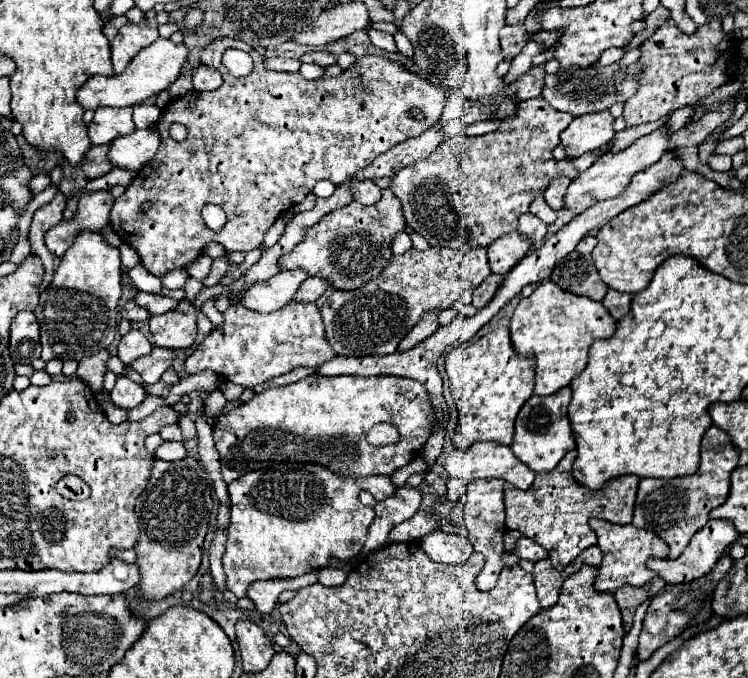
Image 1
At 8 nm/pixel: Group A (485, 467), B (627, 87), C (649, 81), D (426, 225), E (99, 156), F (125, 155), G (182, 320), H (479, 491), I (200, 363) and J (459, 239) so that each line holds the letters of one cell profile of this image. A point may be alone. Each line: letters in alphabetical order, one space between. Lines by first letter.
A
B
C
D J
E
F
G
H
I

